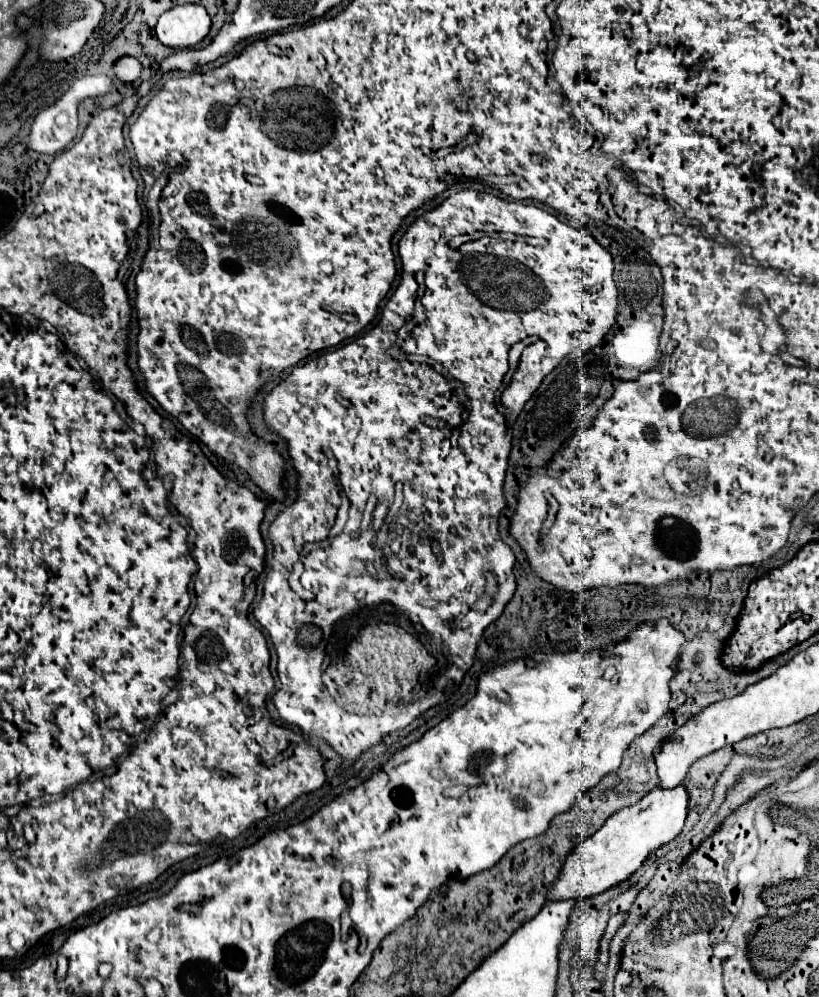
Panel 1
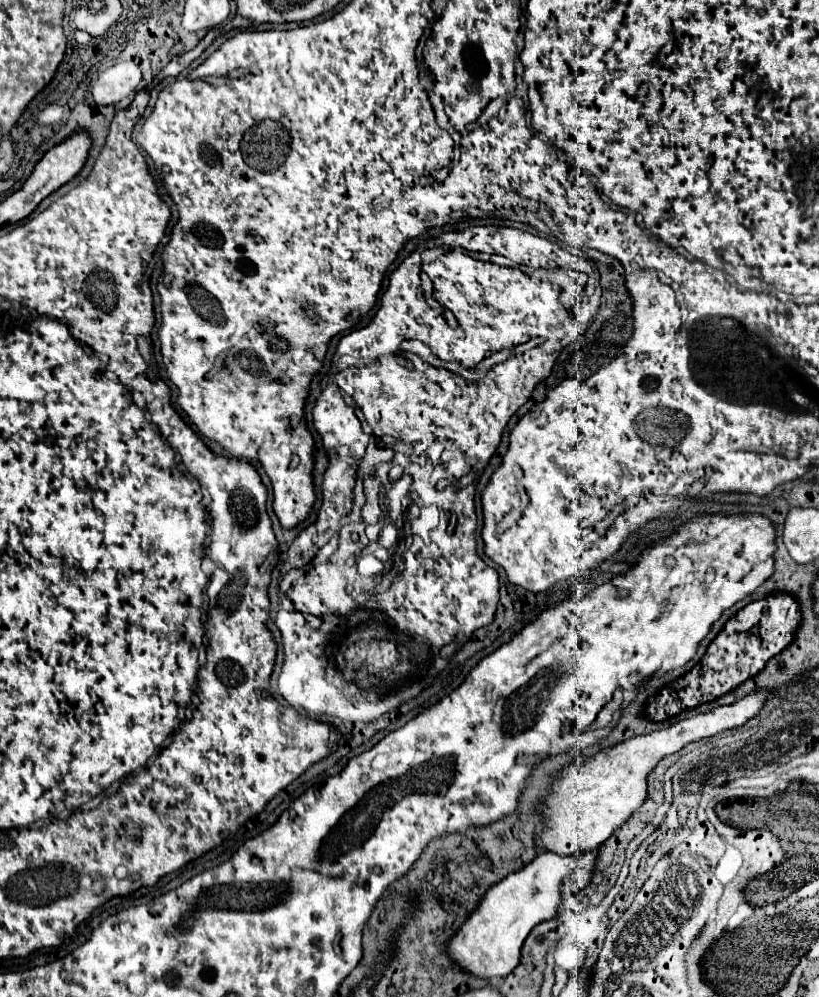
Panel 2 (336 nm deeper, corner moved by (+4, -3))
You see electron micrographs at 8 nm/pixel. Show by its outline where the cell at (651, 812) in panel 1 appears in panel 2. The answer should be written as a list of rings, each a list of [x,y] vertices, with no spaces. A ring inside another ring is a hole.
[[[592,849],[580,855],[558,855],[552,851],[544,851],[524,869],[510,873],[486,893],[480,907],[476,907],[468,921],[460,927],[454,941],[448,943],[448,953],[452,955],[452,959],[464,971],[478,977],[500,979],[510,975],[520,963],[520,949],[532,927],[556,917],[562,903],[564,881],[574,879],[580,889],[586,889],[590,885],[598,851],[600,849]]]

